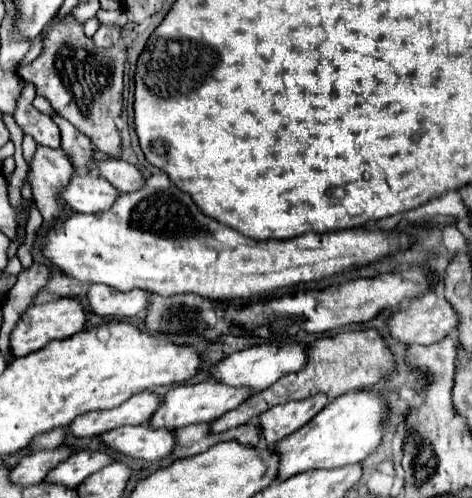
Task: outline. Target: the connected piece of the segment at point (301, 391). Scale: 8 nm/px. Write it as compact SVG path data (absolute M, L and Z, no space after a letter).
M372 328L320 338L316 340L314 346L308 348L308 368L304 368L304 372L294 372L292 376L284 376L284 380L278 380L276 384L272 384L272 388L250 394L238 408L214 420L210 424L210 432L218 434L224 430L248 424L250 420L258 418L262 412L270 410L272 406L286 404L288 400L304 400L314 394L326 394L332 400L342 396L344 392L372 388L372 384L378 384L384 376L388 376L394 370L394 366L396 364L394 364L392 352L386 348L380 334Z

